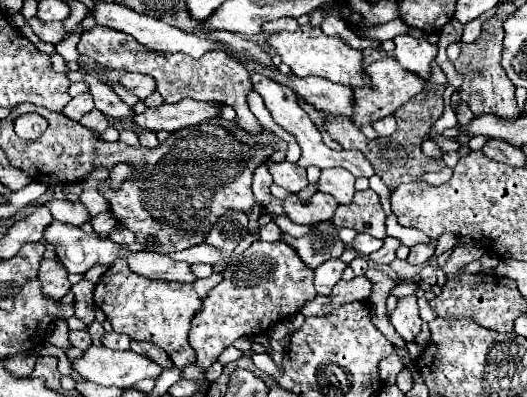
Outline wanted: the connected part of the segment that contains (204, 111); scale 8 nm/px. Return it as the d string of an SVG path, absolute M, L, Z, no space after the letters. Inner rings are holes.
M182 99L178 103L162 103L160 107L148 107L142 115L134 115L134 123L150 131L178 131L196 123L220 119L216 101Z

